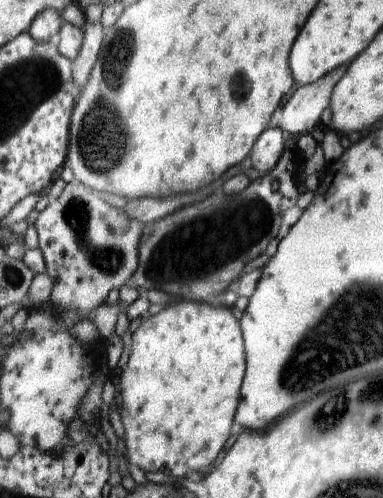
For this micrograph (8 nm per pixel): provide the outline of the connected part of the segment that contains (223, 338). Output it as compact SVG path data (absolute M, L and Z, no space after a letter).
M180 301L141 320L132 334L132 348L118 384L118 408L126 436L127 455L144 472L162 472L181 482L188 472L214 464L230 436L245 378L246 356L238 320L228 306Z

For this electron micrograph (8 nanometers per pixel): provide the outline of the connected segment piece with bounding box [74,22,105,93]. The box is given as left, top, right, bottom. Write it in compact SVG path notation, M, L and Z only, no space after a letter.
M87 22L84 26L83 43L74 64L75 88L78 93L84 90L86 80L89 79L88 76L100 56L104 33L101 22L96 24Z

